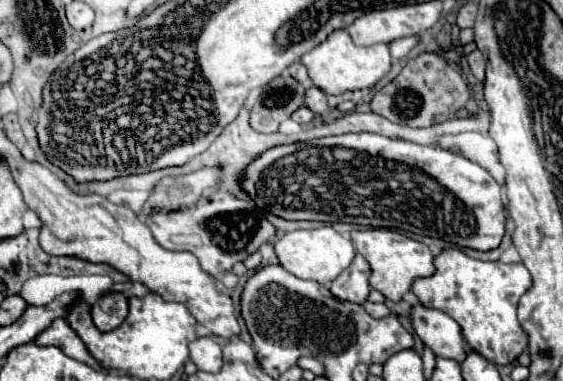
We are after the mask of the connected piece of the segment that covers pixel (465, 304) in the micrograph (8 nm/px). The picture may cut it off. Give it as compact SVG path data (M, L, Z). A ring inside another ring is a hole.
M506 208L506 230L501 244L505 246L499 260L475 260L461 252L459 248L443 250L435 258L437 272L429 278L413 282L413 292L419 302L427 308L441 310L457 320L465 332L465 342L469 348L493 364L513 364L515 358L527 348L527 336L517 320L517 302L531 286L531 274L523 266L522 260L512 242L515 223Z

